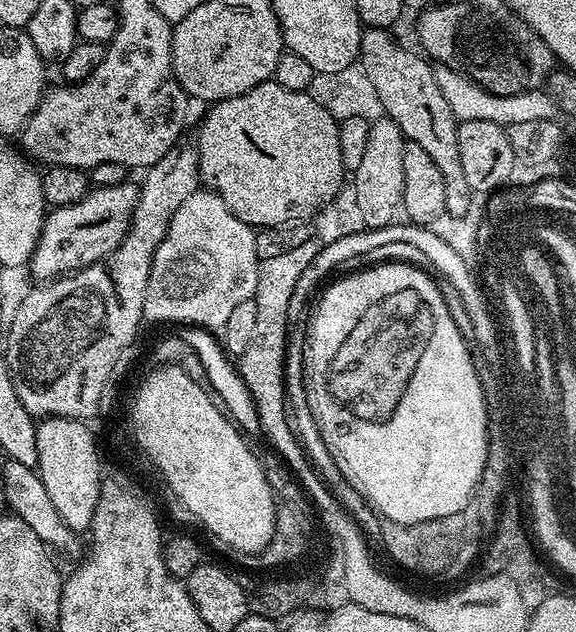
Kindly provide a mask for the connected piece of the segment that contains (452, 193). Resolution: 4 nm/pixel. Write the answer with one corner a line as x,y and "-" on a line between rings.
380,26
365,27
360,40
358,61
368,74
369,82
376,88
383,105
383,115
391,118
401,128
407,142
420,144
420,148
432,156
436,168
440,168
440,176
444,176
446,185
446,214
462,218
470,210
472,193
468,180
464,180
464,168
460,164
458,117
452,108
448,108
448,100
444,100
440,84
436,84
435,67
417,49
414,51
401,46
390,33
389,29

